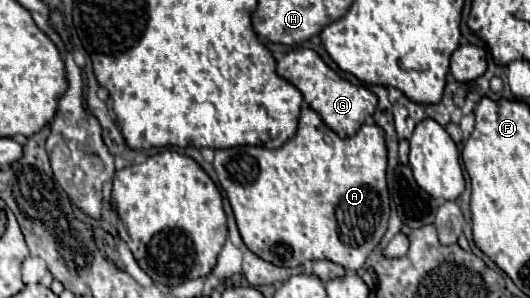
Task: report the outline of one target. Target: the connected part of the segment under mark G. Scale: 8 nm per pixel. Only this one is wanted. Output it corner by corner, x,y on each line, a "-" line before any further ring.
300,47
300,49
292,49
288,51
280,61
278,61
278,67
276,67
278,75
284,77
286,81
290,81
294,87
300,89
300,93
304,95
306,103
318,111
324,119
324,123
334,129
340,137
352,137
360,127
362,123
366,121
366,117
370,117
378,105
378,97
362,87
362,85
354,85
346,79
342,79
336,71
332,71
324,61
322,57
312,51
312,49
306,49
306,47

